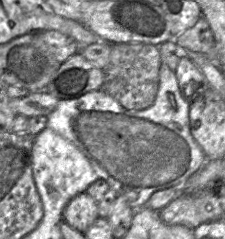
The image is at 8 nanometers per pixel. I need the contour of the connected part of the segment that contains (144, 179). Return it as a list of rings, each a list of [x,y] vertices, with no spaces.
[[[174,38],[158,46],[161,54],[158,92],[154,103],[143,110],[128,110],[104,90],[96,90],[70,100],[59,100],[55,110],[47,116],[47,127],[73,143],[89,160],[93,170],[109,184],[117,195],[125,198],[129,207],[138,210],[147,205],[151,195],[162,189],[182,186],[202,168],[207,157],[193,138],[189,126],[190,104],[182,96],[175,72],[167,63],[168,56],[179,54]]]

